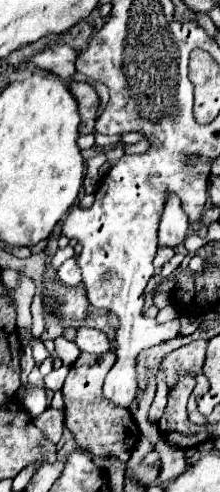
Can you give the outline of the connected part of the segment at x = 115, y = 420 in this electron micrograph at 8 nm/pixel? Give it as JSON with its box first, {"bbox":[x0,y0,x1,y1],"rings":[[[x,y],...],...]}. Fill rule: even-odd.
{"bbox":[62,354,140,462],"rings":[[[80,354],[80,358],[70,368],[70,374],[66,376],[66,382],[62,386],[64,394],[64,424],[74,434],[78,446],[94,456],[118,456],[122,462],[128,462],[132,448],[136,446],[140,438],[140,430],[132,414],[114,404],[108,402],[102,396],[102,384],[106,374],[116,362],[116,354]]]}

